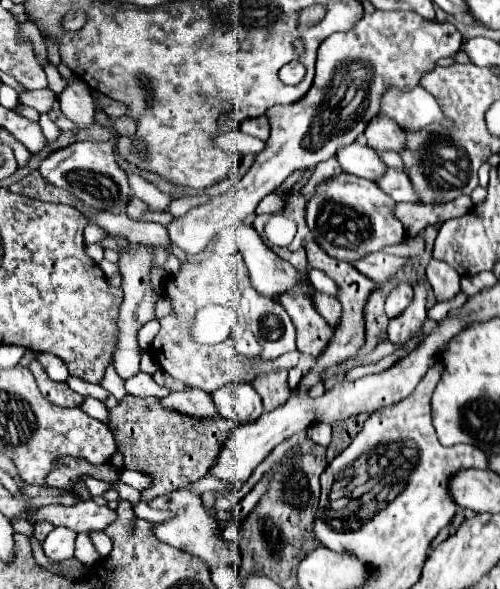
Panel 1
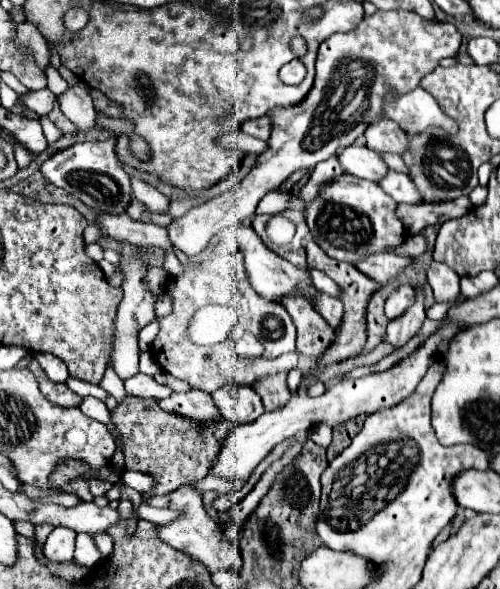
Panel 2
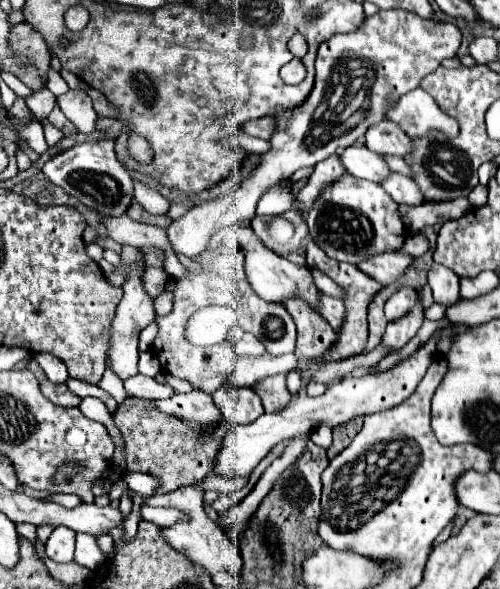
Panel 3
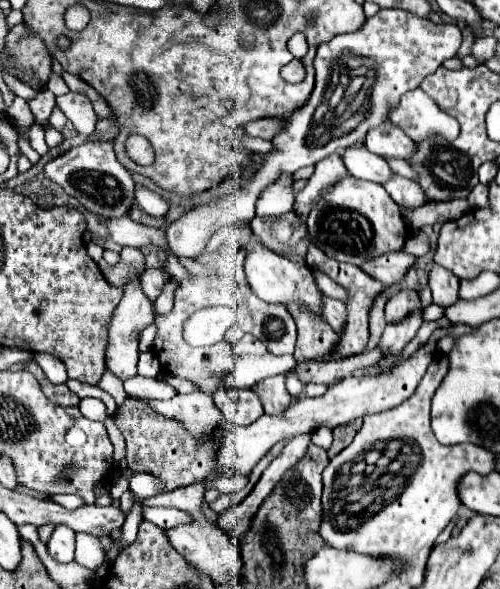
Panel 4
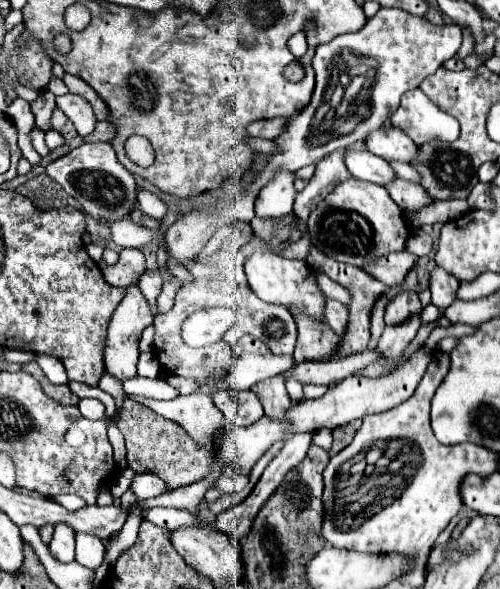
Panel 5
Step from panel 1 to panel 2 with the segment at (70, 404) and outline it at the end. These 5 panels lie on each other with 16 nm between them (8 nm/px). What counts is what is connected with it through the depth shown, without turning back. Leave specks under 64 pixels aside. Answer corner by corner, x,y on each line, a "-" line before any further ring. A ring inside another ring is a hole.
32,360
32,362
28,364
28,368
30,368
30,372
36,376
36,380
38,380
38,384
40,384
40,392
42,392
50,402
54,402
56,406
66,406
66,408
70,408
70,406
80,406
82,398
80,398
78,394
74,394
66,384
50,382
48,376
44,374
44,370
40,368
40,364
38,364
36,360

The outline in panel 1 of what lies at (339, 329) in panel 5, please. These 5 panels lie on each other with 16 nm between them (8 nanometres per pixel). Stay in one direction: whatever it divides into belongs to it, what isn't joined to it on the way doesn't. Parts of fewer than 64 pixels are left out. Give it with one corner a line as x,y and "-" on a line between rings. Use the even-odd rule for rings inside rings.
316,292
314,308
318,310
318,314
320,314
332,328
338,326
340,316
342,316
342,304
340,304
338,298
328,296
328,294
322,294
322,292

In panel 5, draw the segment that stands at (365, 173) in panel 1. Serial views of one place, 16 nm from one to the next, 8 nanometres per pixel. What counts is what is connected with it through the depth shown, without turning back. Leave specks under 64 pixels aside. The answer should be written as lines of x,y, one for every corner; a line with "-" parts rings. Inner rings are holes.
348,152
346,166
358,180
366,180
378,186
386,186
396,180
396,172
386,160
380,160
372,152

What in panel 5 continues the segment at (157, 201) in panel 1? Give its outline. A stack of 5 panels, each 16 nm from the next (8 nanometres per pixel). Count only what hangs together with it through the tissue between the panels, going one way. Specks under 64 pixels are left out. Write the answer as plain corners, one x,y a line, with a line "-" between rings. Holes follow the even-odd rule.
138,190
138,206
146,216
152,216
152,218
162,218
166,214
166,204
152,192

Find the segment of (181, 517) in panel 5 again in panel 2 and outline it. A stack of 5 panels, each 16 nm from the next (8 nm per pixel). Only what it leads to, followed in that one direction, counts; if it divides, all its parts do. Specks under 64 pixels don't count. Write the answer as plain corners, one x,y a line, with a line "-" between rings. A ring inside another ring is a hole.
146,502
140,504
138,514
140,514
140,518
144,518
144,520
148,520
148,522
152,522
152,524
170,524
172,520
176,520
176,516
180,516
178,512
172,512
172,510
152,508
152,506
148,506

